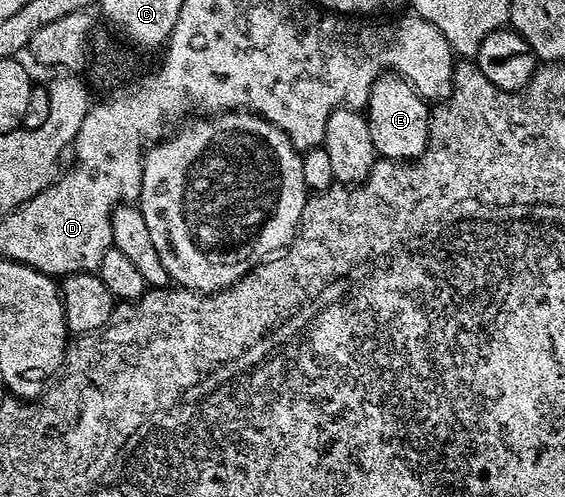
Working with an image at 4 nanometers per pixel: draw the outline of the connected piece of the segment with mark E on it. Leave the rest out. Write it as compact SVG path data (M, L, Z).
M382 73L371 85L367 104L369 132L373 150L378 156L398 161L418 159L429 140L431 107L421 98L416 87L397 73Z

